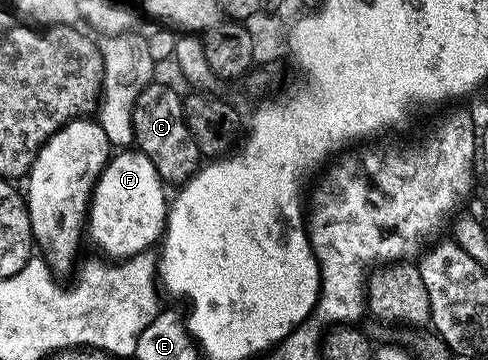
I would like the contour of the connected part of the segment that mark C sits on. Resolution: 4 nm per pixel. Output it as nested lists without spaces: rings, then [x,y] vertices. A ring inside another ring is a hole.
[[[155,80],[142,89],[132,114],[137,149],[145,152],[148,160],[156,164],[156,172],[167,184],[188,182],[200,169],[200,155],[196,140],[192,140],[192,132],[188,132],[188,124],[184,120],[182,100],[181,93],[177,94],[172,87]]]

